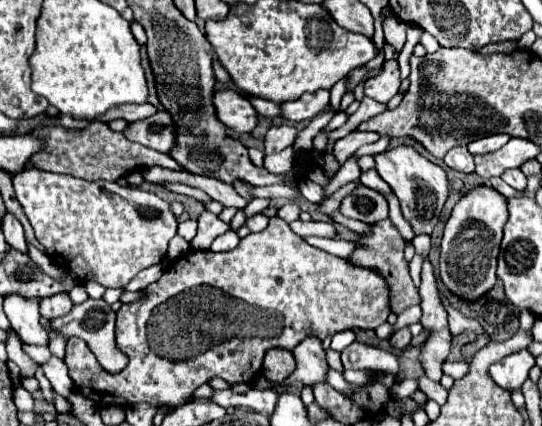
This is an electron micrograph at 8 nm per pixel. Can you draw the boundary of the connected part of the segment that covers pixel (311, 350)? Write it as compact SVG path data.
M308 337L294 349L296 357L296 371L290 375L283 383L279 384L285 388L296 381L312 387L316 383L326 381L328 373L328 363L326 363L326 353L322 349L322 343L316 337Z

